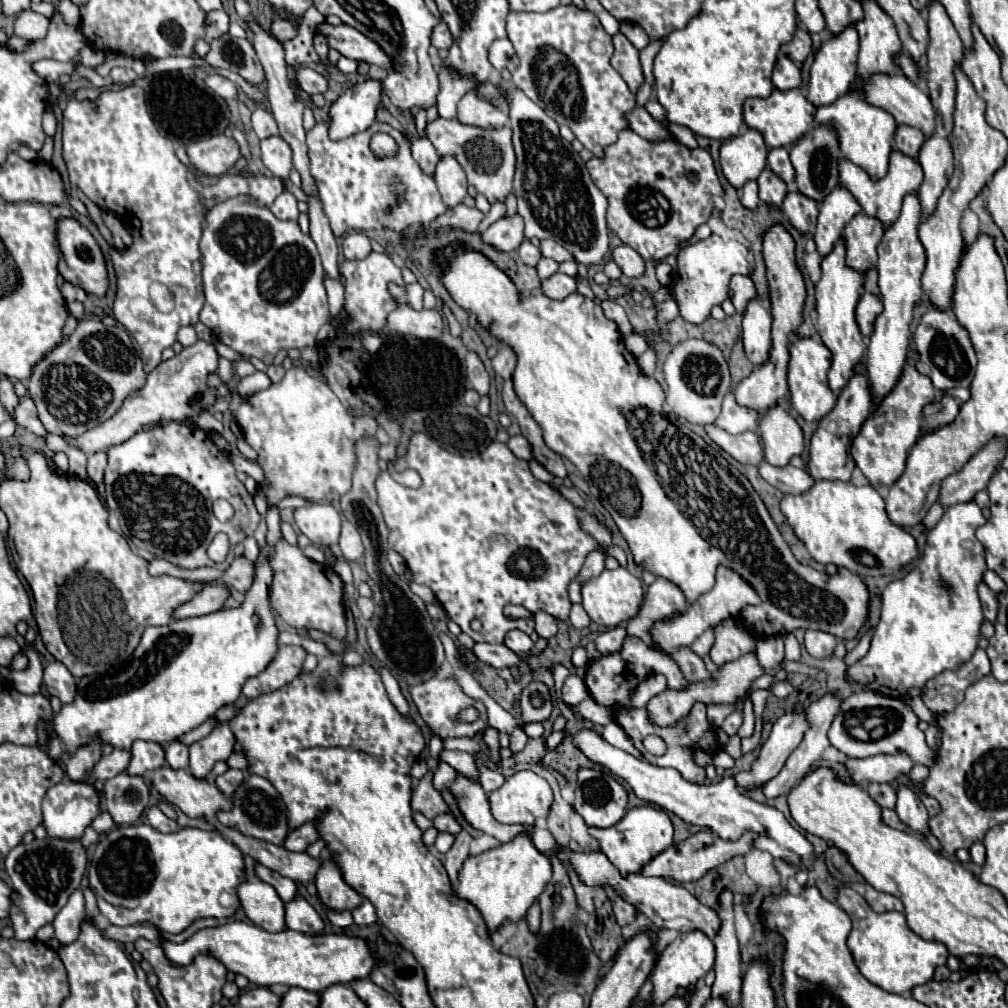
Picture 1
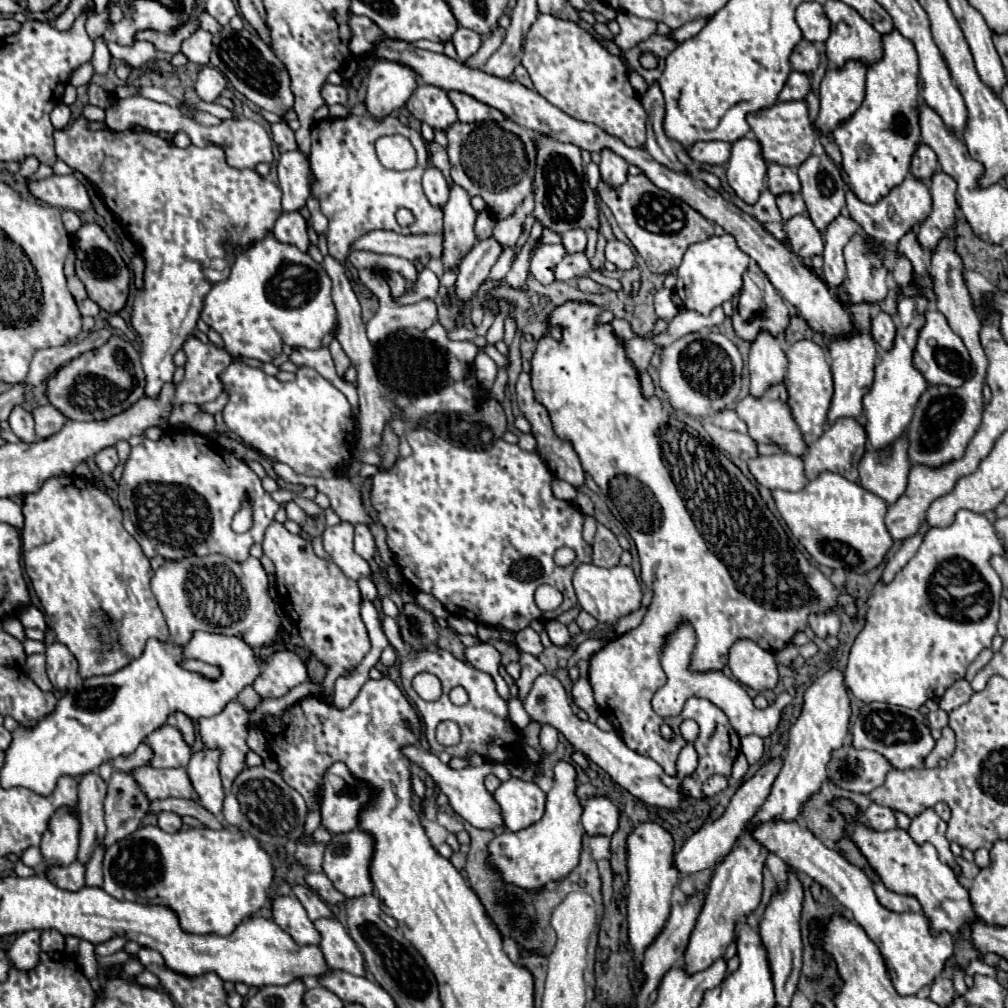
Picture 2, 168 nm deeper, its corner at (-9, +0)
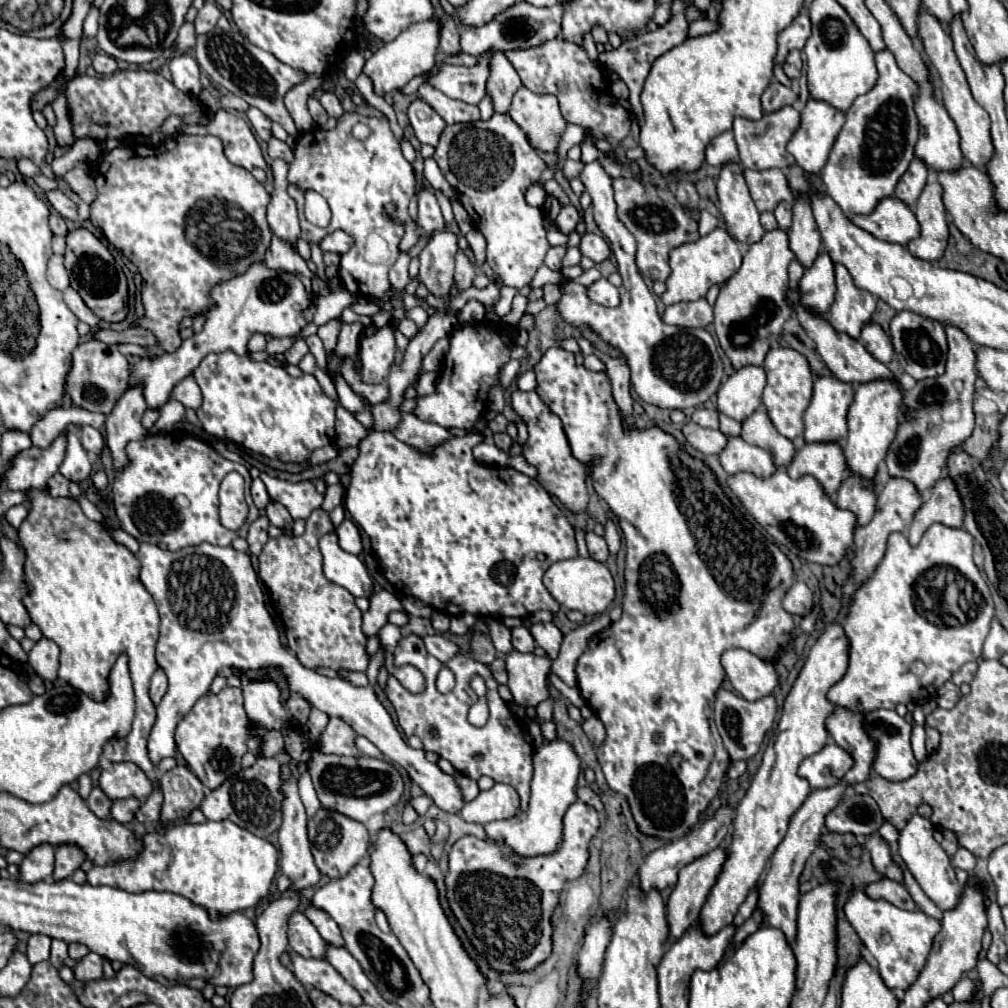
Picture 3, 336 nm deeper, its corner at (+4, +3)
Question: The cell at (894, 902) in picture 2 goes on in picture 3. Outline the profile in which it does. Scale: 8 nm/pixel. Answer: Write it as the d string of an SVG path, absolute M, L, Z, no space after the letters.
M881 879L877 883L871 883L865 889L865 893L871 899L885 899L885 901L897 905L899 909L907 909L907 911L915 911L917 909L917 905L911 899L911 895L905 889L905 885L901 885L899 881L893 881L893 879Z

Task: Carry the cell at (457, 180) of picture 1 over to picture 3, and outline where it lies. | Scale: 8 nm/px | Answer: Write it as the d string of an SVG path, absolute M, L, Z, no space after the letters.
M445 229L441 233L435 233L419 255L421 283L429 289L431 295L439 299L449 297L449 291L455 283L455 253L457 239L449 229Z

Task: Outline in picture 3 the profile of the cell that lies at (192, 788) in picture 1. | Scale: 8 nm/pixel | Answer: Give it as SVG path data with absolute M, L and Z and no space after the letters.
M113 763L99 777L99 787L111 799L147 799L153 791L151 781L135 763Z

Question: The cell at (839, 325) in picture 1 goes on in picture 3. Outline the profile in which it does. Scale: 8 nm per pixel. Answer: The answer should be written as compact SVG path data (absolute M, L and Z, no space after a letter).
M815 377L813 399L803 415L805 443L841 443L847 437L847 409L853 387L837 377Z

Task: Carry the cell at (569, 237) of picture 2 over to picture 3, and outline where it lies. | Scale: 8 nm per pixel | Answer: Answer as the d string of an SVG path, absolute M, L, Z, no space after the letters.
M569 203L569 205L563 205L559 217L555 219L555 225L557 225L557 229L559 229L561 233L569 235L569 233L575 229L575 223L577 223L577 221L579 221L579 211L577 211L575 205Z

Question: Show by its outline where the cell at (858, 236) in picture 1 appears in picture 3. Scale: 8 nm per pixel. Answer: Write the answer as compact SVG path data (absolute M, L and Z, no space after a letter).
M835 265L835 285L835 303L827 315L827 321L837 333L847 333L849 337L859 339L863 325L867 325L875 313L877 297L857 289L843 265Z

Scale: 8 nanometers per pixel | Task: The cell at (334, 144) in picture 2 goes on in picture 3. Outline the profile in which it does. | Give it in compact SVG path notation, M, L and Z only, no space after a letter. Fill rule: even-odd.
M345 113L341 121L337 123L335 129L323 131L323 129L313 129L307 133L301 133L295 145L295 161L289 165L289 175L287 175L289 187L287 193L291 199L295 199L297 209L299 209L299 221L301 221L301 239L317 243L325 235L341 229L349 233L355 241L355 245L345 253L347 265L339 269L339 281L341 285L353 293L353 295L363 295L369 297L381 311L391 311L393 319L389 327L379 329L371 336L365 336L359 343L359 375L363 383L375 385L383 383L385 377L389 375L391 365L395 363L397 349L395 349L395 327L399 325L401 319L411 319L415 321L417 327L423 327L427 323L427 313L423 307L413 307L405 309L403 307L403 295L397 293L383 301L383 297L393 289L387 271L399 257L399 241L403 237L403 223L409 219L407 205L415 189L415 171L411 163L403 157L401 145L395 139L387 119L377 119L377 117L361 117L359 113ZM365 121L371 129L371 135L367 141L357 141L351 135L351 129L355 123ZM303 189L313 189L321 193L329 207L331 207L331 223L329 227L321 229L315 225L309 225L309 221L303 217ZM393 203L397 213L397 221L389 221L385 215L385 205Z

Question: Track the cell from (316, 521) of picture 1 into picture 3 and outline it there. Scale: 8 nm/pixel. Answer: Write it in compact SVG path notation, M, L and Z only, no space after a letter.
M329 533L319 541L323 553L323 571L325 577L341 587L345 587L353 597L371 597L373 595L373 581L359 561L359 557L345 553L339 543L337 535Z

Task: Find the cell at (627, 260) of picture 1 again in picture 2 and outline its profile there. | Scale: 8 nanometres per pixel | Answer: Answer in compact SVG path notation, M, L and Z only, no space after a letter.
M612 240L606 244L606 260L616 264L620 270L632 270L636 266L636 256L628 244Z

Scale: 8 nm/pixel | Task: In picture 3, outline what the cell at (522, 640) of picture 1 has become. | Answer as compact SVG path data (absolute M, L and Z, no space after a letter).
M515 627L513 629L513 647L521 653L533 653L535 639L531 637L529 629L525 629L525 627Z

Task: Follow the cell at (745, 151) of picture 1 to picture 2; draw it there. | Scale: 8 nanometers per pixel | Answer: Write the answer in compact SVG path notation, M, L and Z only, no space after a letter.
M740 138L732 144L728 158L728 184L744 202L754 204L766 188L766 162L760 156L760 142L756 138Z

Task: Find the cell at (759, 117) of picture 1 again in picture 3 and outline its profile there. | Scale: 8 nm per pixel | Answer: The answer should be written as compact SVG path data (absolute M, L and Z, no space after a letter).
M783 107L777 113L765 115L761 121L749 121L749 119L735 119L733 133L735 133L735 143L739 149L739 157L743 167L747 169L787 169L795 165L795 157L787 151L789 139L795 135L795 129L799 129L801 115L793 107Z

